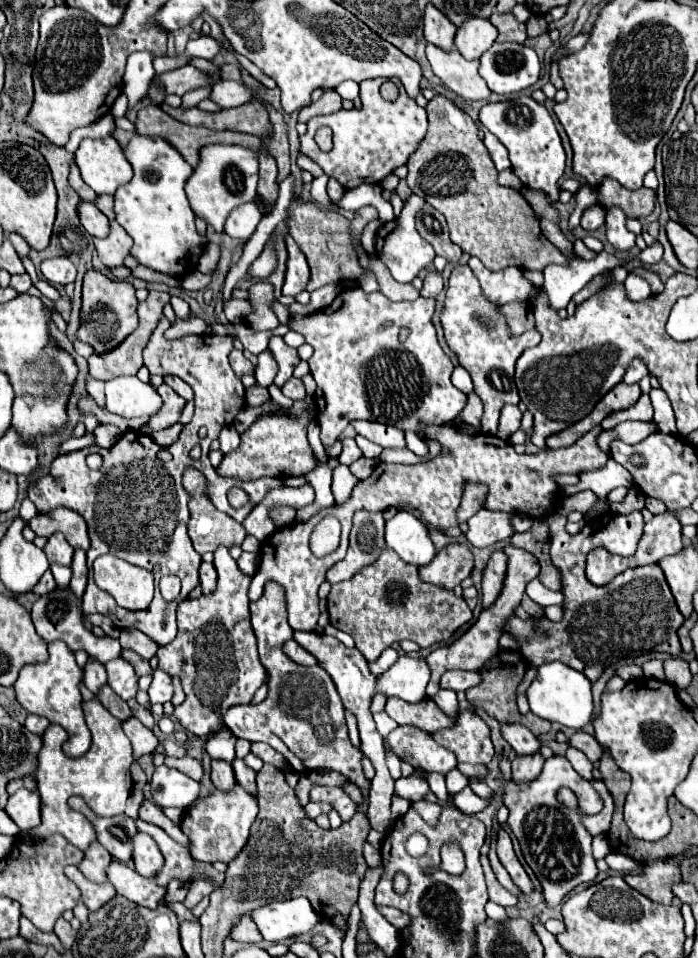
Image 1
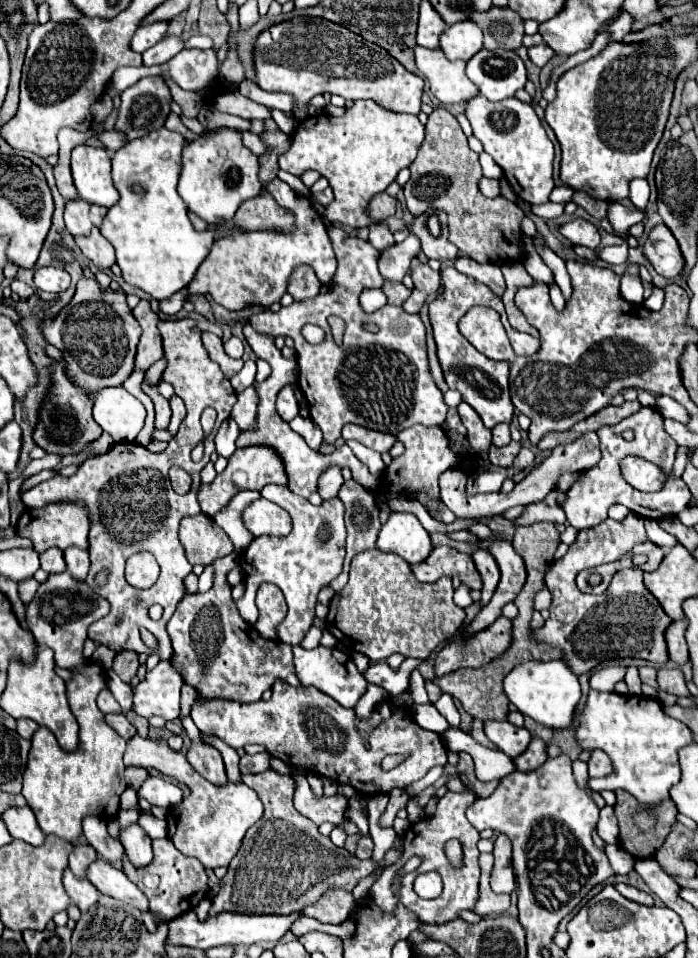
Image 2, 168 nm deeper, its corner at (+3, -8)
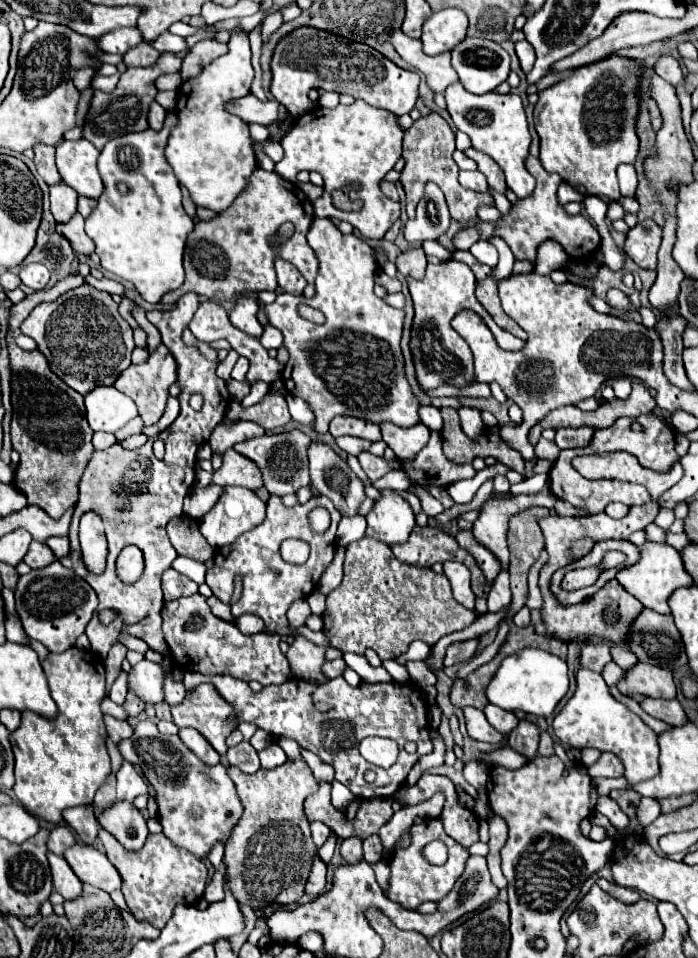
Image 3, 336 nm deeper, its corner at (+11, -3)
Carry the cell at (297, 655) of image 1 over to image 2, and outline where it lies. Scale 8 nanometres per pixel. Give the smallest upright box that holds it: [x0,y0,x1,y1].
[167,551,299,703]

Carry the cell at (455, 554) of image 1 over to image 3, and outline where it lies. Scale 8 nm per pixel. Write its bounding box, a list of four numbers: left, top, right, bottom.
[391,526,493,598]

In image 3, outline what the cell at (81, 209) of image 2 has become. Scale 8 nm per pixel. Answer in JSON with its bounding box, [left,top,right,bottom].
[51,182,77,222]

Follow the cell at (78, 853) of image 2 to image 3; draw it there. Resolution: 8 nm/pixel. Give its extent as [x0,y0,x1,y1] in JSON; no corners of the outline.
[47,826,75,854]

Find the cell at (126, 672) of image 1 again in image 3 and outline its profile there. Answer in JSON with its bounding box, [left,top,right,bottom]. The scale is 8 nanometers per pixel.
[109,672,127,704]

